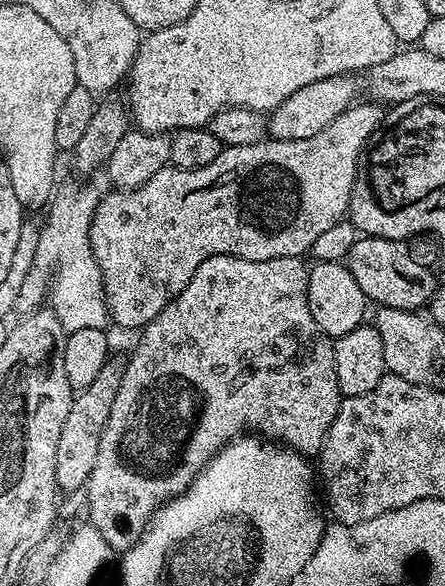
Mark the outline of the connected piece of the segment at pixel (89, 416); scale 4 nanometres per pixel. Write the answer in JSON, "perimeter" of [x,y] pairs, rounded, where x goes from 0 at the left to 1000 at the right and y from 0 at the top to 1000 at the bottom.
{"perimeter":[[[247,609],[231,630],[222,630],[222,643],[213,643],[196,664],[164,676],[160,705],[151,705],[151,718],[142,718],[142,734],[133,737],[133,768],[124,771],[124,821],[139,840],[180,840],[200,823],[204,800],[213,800],[213,780],[222,773],[222,753],[249,712],[249,691],[258,691],[267,657],[276,657],[279,621],[276,613]]]}

